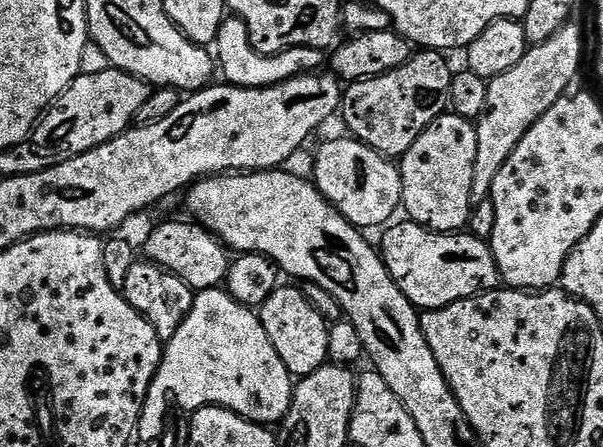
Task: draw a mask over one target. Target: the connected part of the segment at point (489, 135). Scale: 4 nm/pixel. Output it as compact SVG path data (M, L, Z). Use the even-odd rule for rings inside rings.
M577 23L565 24L548 42L527 47L524 58L512 70L488 83L484 114L476 121L476 170L472 170L472 205L489 200L492 182L500 166L508 162L512 150L528 130L557 100L571 91L570 83L578 76L582 64L582 32Z

